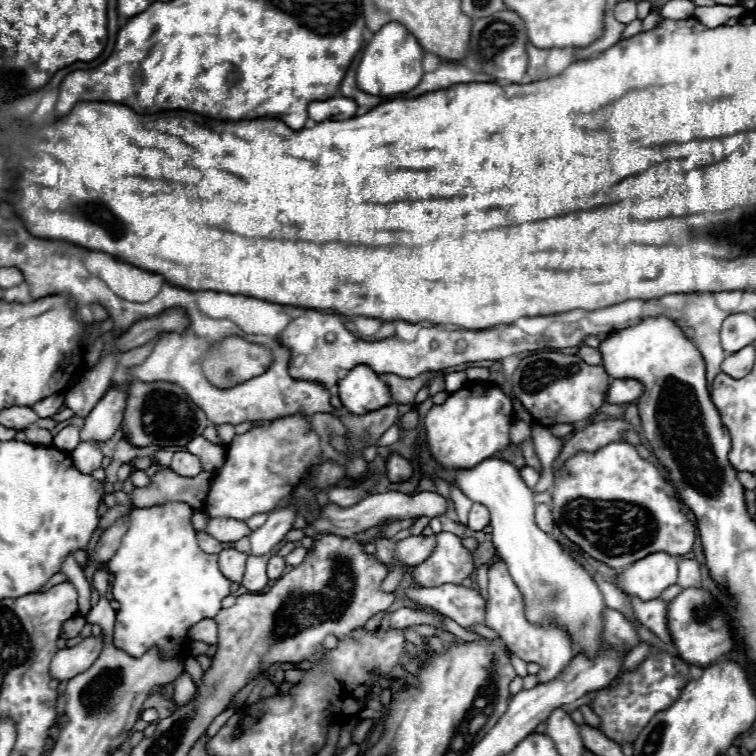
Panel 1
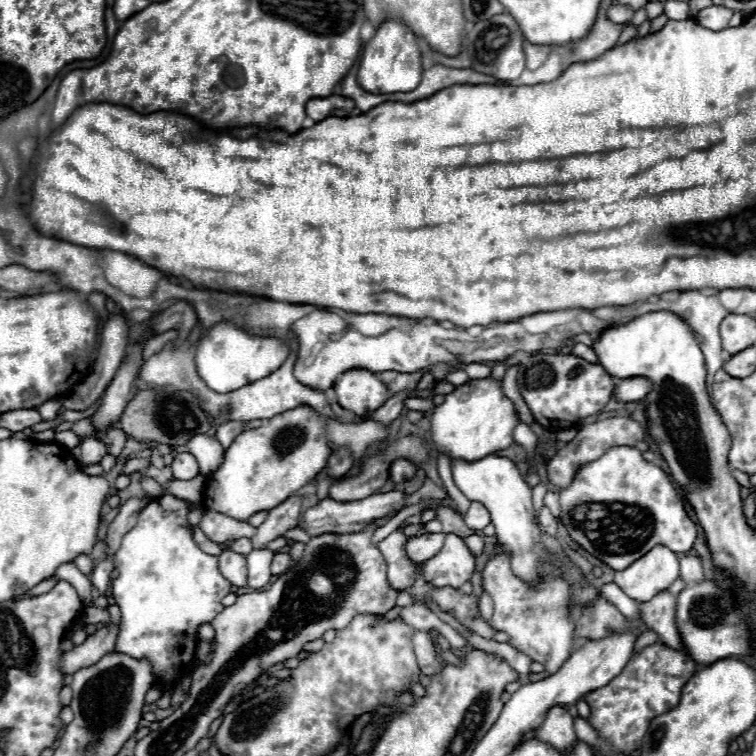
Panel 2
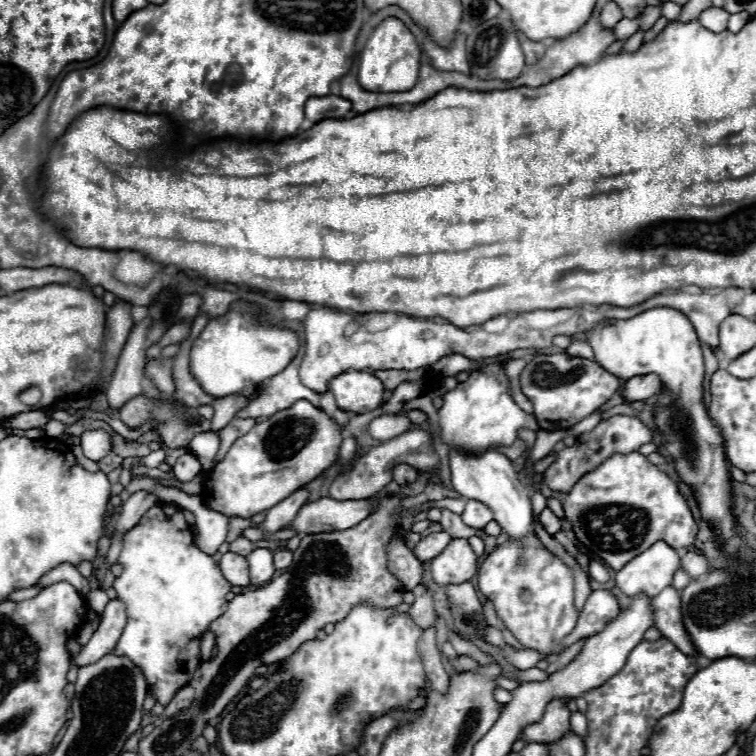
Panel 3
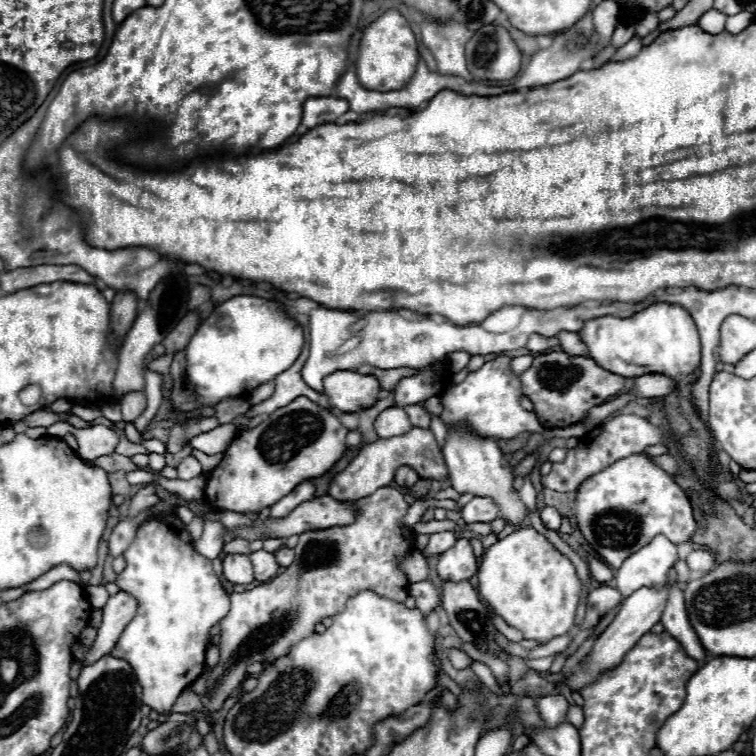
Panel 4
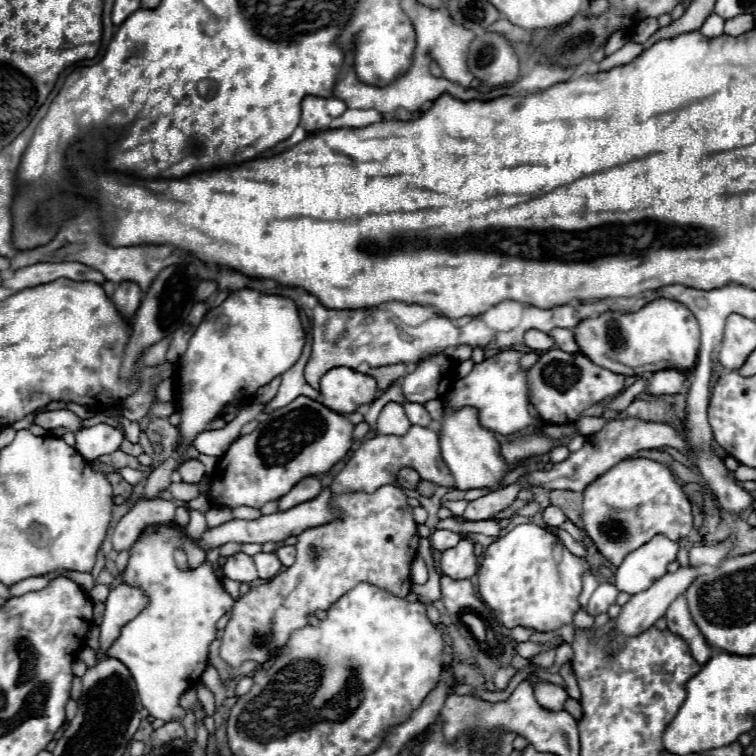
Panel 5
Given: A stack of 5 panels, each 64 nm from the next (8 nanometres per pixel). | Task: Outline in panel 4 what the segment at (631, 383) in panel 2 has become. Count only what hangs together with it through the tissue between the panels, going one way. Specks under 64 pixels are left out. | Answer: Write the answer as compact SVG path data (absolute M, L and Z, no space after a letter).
M644 374L634 378L634 386L636 386L636 396L660 398L670 394L676 388L676 382L664 374Z

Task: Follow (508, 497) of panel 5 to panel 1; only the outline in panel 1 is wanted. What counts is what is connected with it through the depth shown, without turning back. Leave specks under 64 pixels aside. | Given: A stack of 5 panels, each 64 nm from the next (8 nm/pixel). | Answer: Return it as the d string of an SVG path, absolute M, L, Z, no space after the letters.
M472 504L472 510L468 514L468 528L470 530L482 530L490 524L488 520L488 508L482 504Z

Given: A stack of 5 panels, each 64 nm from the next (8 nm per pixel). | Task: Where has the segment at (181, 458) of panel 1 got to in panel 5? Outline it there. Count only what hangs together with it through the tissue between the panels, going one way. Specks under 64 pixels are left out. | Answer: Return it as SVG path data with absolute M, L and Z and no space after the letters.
M186 460L182 466L180 466L180 476L184 482L200 482L204 476L206 476L206 470L204 470L204 464L198 462L198 460Z

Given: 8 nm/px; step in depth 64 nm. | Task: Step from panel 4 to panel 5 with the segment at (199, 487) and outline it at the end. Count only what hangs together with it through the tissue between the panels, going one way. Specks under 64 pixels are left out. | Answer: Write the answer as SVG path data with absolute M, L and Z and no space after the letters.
M186 482L172 484L170 492L174 494L176 500L182 500L182 502L190 502L190 500L194 500L194 498L200 496L198 494L198 484L186 484Z

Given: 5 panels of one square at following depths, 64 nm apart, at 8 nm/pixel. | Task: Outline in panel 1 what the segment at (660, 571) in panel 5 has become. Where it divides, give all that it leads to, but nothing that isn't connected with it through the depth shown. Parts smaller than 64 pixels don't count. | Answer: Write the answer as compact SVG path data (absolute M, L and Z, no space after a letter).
M654 552L634 562L622 574L616 576L616 584L630 596L640 600L658 598L668 586L678 580L678 560L666 552Z

